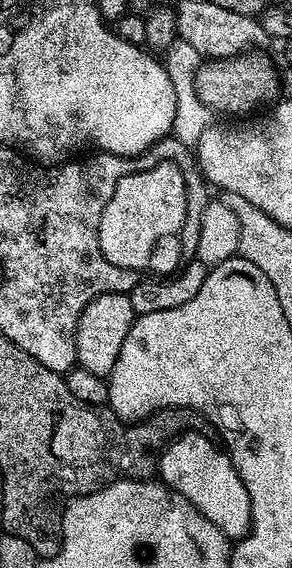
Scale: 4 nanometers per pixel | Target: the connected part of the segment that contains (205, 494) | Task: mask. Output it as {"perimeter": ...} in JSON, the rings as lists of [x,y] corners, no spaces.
{"perimeter":[[[186,432],[174,438],[161,451],[157,459],[156,473],[164,485],[186,498],[200,514],[207,516],[207,520],[211,520],[211,524],[215,524],[215,528],[219,528],[219,532],[223,532],[226,538],[236,540],[249,531],[251,500],[229,455],[216,441],[213,443],[211,439],[204,438],[205,436],[201,432]]]}

